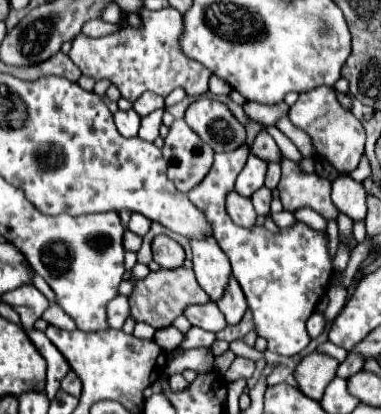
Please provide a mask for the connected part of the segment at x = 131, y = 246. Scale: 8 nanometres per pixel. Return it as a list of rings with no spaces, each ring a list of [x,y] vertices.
[[[125,230],[125,234],[123,234],[123,246],[125,246],[125,250],[137,252],[139,246],[141,246],[141,236],[133,234],[131,230]]]

